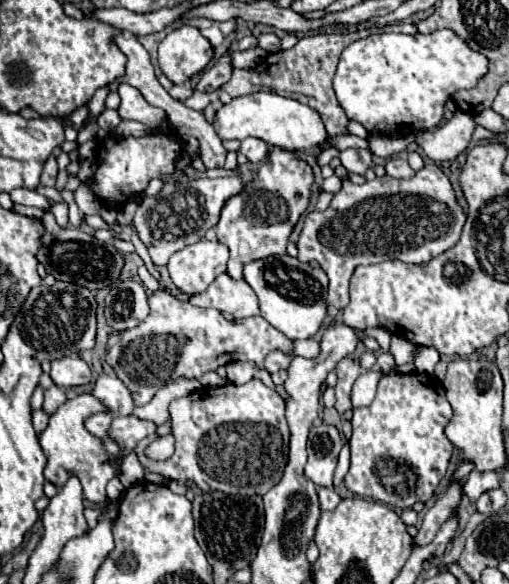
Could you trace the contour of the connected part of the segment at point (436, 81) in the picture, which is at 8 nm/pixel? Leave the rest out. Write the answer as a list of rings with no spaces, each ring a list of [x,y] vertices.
[[[443,28],[429,36],[383,32],[371,34],[363,40],[355,40],[343,50],[337,74],[333,78],[333,88],[349,120],[361,122],[369,134],[407,136],[435,128],[443,118],[447,98],[457,90],[473,88],[485,72],[487,72],[487,58],[483,58],[483,54],[475,54],[453,30]]]

